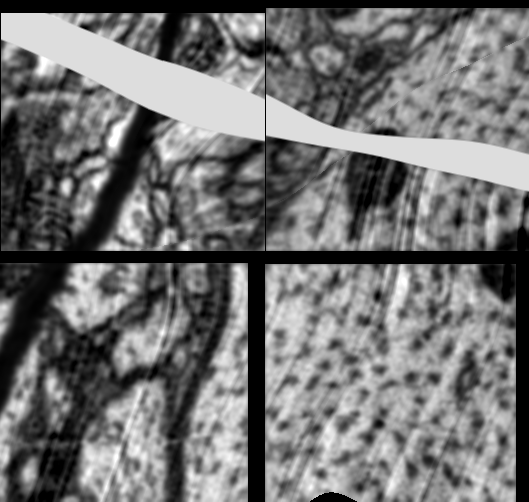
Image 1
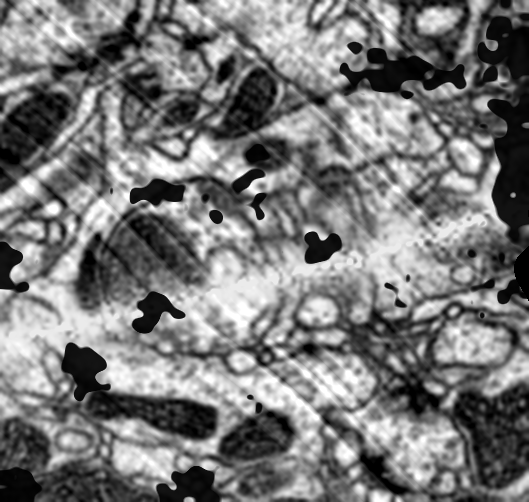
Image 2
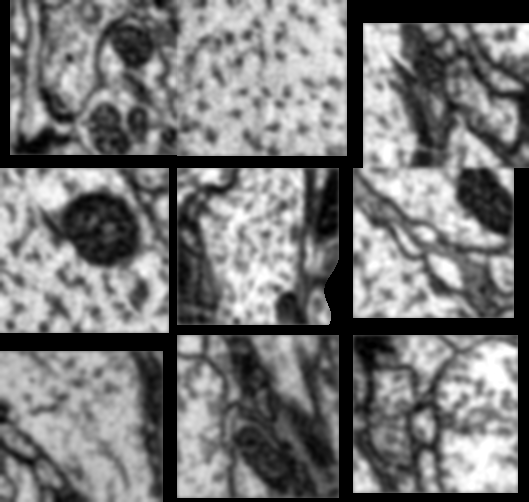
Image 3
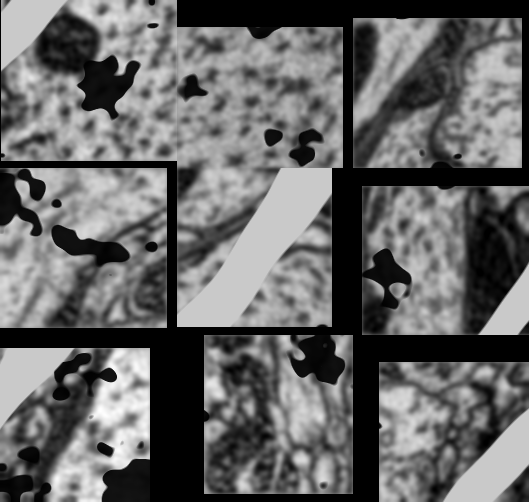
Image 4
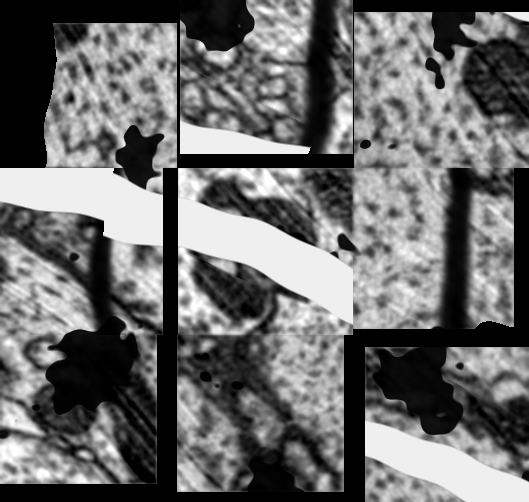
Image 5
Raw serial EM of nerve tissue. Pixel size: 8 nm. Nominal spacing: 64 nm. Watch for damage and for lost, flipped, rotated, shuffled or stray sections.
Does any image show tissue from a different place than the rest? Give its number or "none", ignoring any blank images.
2

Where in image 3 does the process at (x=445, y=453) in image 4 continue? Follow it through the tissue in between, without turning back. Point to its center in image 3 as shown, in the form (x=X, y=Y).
(x=423, y=425)

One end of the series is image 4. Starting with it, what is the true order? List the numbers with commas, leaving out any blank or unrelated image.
4, 3, 1, 5

